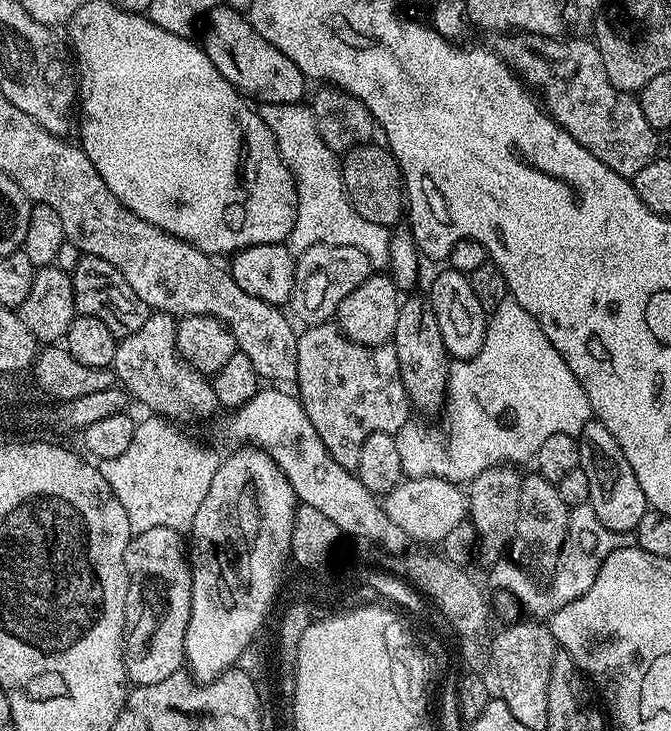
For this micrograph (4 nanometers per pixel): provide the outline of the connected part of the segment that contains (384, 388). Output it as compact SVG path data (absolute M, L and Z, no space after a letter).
M335 322L313 324L303 331L296 338L298 366L294 381L295 387L300 387L300 405L306 410L306 418L310 418L314 430L318 430L318 438L322 438L322 446L326 446L330 458L334 458L338 466L355 470L358 466L358 450L362 450L362 442L366 442L370 434L394 434L402 430L404 424L409 423L410 405L406 386L402 382L402 370L398 366L396 348L391 342L378 346L362 346L345 336Z

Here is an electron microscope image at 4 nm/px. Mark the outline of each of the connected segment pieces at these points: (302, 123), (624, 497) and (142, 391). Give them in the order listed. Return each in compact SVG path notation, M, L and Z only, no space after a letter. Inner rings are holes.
M304 102L260 104L258 111L268 129L274 134L278 154L282 162L286 162L296 183L298 206L294 226L286 241L288 249L294 254L299 254L315 244L354 246L354 250L362 250L362 254L370 258L373 269L387 269L392 241L389 229L382 224L366 222L366 218L362 218L362 214L354 210L344 189L341 161L337 153L332 152L326 142L322 142L322 134L318 134L311 107Z
M595 418L586 422L578 434L580 441L580 466L586 470L586 479L590 481L590 498L594 514L598 514L598 522L612 532L625 534L635 533L642 514L649 512L648 499L642 494L642 486L638 486L638 478L634 470L630 470L630 462L626 462L626 454L622 454L622 446L614 442L614 434L602 426Z
M152 312L134 334L119 337L112 363L112 371L119 387L133 401L145 404L149 413L169 421L208 420L221 411L212 389L211 379L203 372L195 372L176 349L177 317L166 312Z

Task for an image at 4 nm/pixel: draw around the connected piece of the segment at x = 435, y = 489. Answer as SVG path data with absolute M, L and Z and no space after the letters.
M437 476L426 478L407 478L400 481L394 490L390 490L382 500L386 514L390 522L406 530L409 541L418 543L420 546L436 546L440 541L458 526L458 522L466 519L466 496L457 485L449 480L443 480Z

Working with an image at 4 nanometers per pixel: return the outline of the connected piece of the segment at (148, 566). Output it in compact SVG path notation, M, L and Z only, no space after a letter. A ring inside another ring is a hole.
M155 528L137 532L126 546L126 570L128 571L128 589L126 590L126 610L124 611L124 665L129 681L133 685L153 684L170 678L170 674L185 667L184 643L186 628L190 622L192 605L192 570L186 555L186 544L181 533L165 528Z

